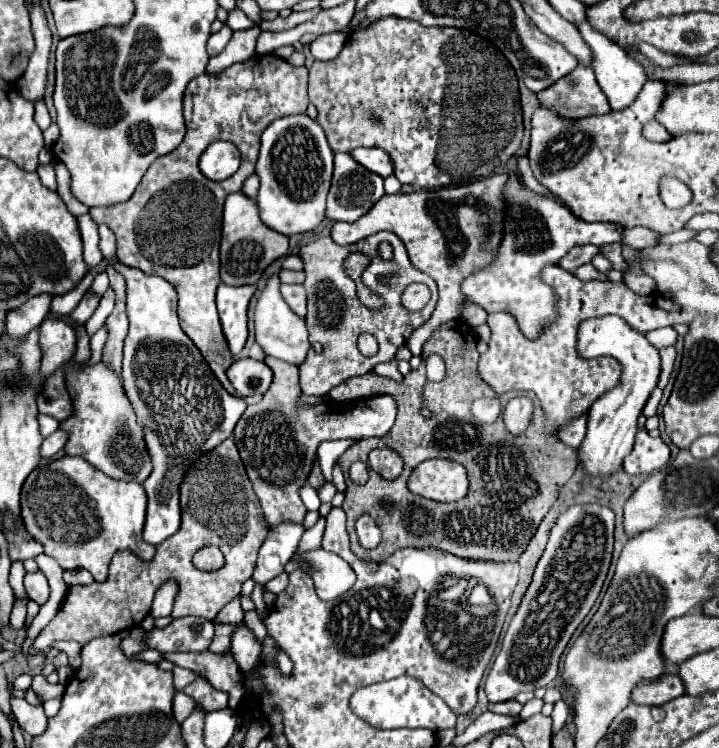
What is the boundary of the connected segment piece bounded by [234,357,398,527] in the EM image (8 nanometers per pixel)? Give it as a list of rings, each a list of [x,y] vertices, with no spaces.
[[[266,357],[264,361],[273,371],[272,385],[260,403],[248,405],[234,429],[234,437],[268,527],[276,527],[286,519],[296,523],[304,521],[306,507],[300,499],[300,487],[308,483],[308,475],[316,463],[318,445],[328,439],[366,439],[386,435],[396,421],[398,403],[392,395],[380,395],[354,403],[334,403],[324,399],[318,405],[302,407],[298,366],[272,357]]]

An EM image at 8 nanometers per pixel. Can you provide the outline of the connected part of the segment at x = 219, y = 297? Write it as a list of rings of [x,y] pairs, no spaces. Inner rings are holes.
[[[222,283],[216,293],[216,305],[224,335],[228,339],[232,355],[238,355],[244,349],[248,337],[248,305],[256,291],[256,285],[232,287]]]

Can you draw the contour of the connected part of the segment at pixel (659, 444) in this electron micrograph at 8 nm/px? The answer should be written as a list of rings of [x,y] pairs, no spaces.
[[[638,431],[632,453],[624,461],[624,471],[630,475],[650,475],[662,469],[670,459],[670,447],[658,437],[652,439],[648,431]]]

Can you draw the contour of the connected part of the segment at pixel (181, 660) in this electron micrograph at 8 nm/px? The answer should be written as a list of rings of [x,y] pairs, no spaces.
[[[198,651],[198,653],[168,653],[162,657],[178,667],[188,667],[196,671],[200,677],[208,679],[208,683],[214,689],[226,691],[230,695],[228,707],[234,711],[238,711],[242,707],[244,697],[248,697],[248,691],[238,683],[240,669],[230,653],[216,655],[210,651]]]

